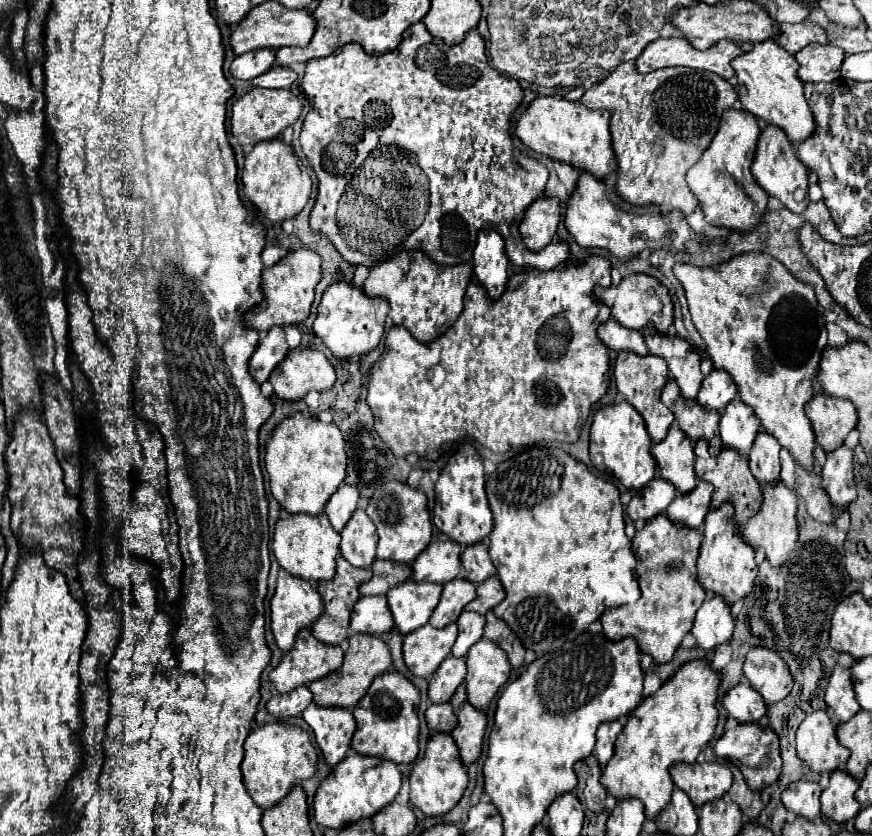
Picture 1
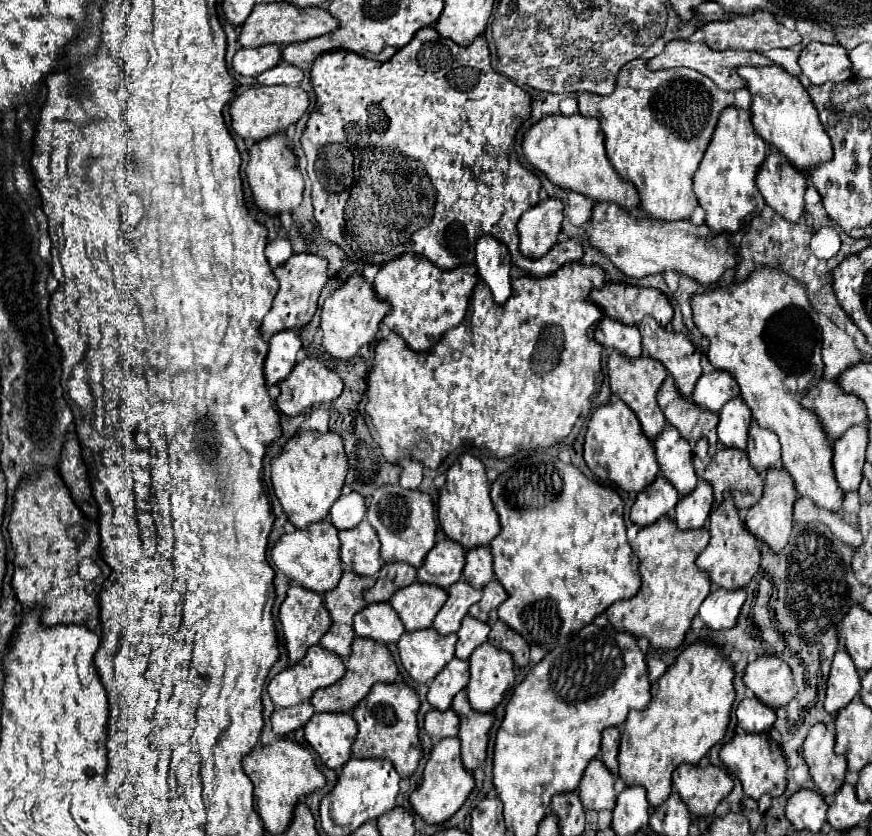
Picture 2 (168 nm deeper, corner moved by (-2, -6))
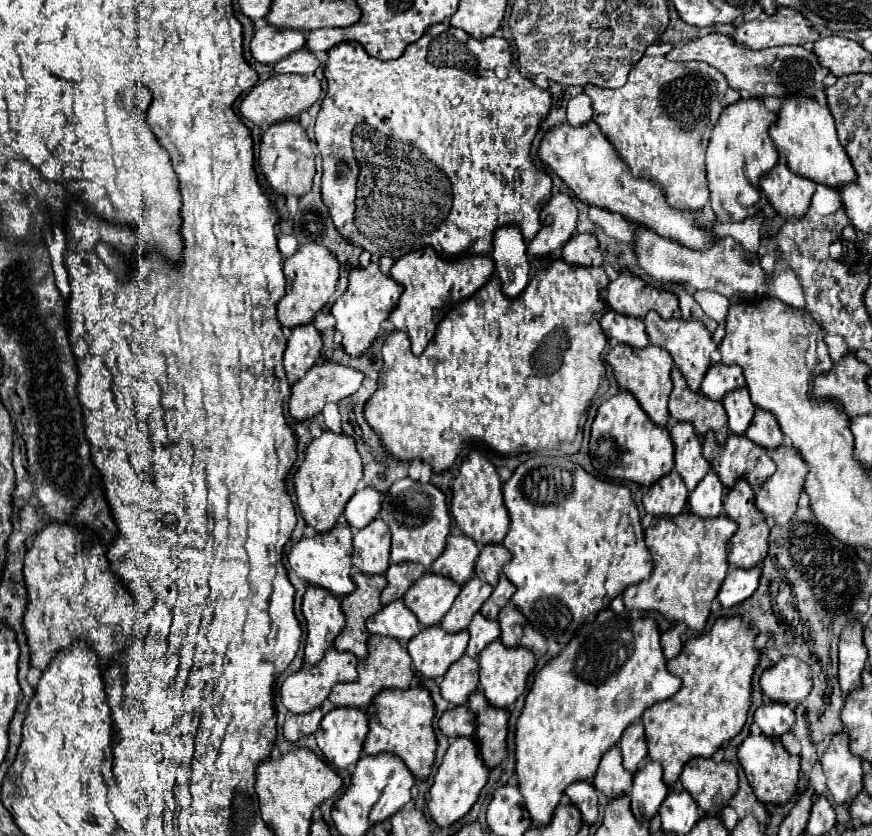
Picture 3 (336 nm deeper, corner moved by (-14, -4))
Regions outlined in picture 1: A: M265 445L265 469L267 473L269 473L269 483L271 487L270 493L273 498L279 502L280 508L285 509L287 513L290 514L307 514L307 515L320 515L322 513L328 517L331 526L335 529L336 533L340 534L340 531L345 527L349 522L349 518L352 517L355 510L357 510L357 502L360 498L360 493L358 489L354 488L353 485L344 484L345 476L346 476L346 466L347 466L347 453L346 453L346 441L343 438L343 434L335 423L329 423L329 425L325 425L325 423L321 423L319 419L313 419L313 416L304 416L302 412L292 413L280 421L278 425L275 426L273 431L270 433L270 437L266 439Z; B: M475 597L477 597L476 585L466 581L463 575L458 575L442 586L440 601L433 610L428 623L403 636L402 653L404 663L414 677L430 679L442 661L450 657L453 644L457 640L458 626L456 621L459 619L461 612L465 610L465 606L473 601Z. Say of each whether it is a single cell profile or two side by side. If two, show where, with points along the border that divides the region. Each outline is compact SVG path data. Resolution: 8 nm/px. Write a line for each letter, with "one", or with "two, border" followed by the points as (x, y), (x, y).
A: two, border (343, 484), (328, 498), (323, 512)
B: two, border (428, 621), (430, 624), (438, 627), (453, 621), (455, 622)

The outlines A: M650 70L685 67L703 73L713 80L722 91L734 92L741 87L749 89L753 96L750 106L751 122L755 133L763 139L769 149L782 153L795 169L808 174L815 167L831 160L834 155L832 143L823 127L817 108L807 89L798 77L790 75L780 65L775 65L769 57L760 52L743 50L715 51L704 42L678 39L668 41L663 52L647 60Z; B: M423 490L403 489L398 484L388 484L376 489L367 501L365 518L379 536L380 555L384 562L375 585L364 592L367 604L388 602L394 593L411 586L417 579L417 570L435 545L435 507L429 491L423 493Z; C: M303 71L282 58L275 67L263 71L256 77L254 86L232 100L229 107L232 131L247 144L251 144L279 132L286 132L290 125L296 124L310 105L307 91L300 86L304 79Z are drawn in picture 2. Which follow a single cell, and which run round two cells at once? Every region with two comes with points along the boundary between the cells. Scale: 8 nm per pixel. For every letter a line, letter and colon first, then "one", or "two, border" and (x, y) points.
A: two, border (774, 65), (742, 65), (737, 70), (737, 73), (745, 81), (746, 86)
B: two, border (384, 563), (394, 561), (406, 562), (417, 569)
C: two, border (256, 83), (278, 84), (299, 85)

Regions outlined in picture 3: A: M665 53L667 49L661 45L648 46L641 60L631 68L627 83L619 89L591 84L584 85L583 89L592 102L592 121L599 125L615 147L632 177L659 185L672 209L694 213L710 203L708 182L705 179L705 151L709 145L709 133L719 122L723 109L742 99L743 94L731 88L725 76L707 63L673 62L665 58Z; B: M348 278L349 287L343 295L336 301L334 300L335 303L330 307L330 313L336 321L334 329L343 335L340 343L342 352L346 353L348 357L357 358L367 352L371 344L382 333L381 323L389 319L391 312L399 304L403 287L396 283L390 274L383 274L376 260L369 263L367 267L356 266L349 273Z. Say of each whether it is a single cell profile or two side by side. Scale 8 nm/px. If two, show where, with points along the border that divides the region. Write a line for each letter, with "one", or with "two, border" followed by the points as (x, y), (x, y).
A: one
B: one

